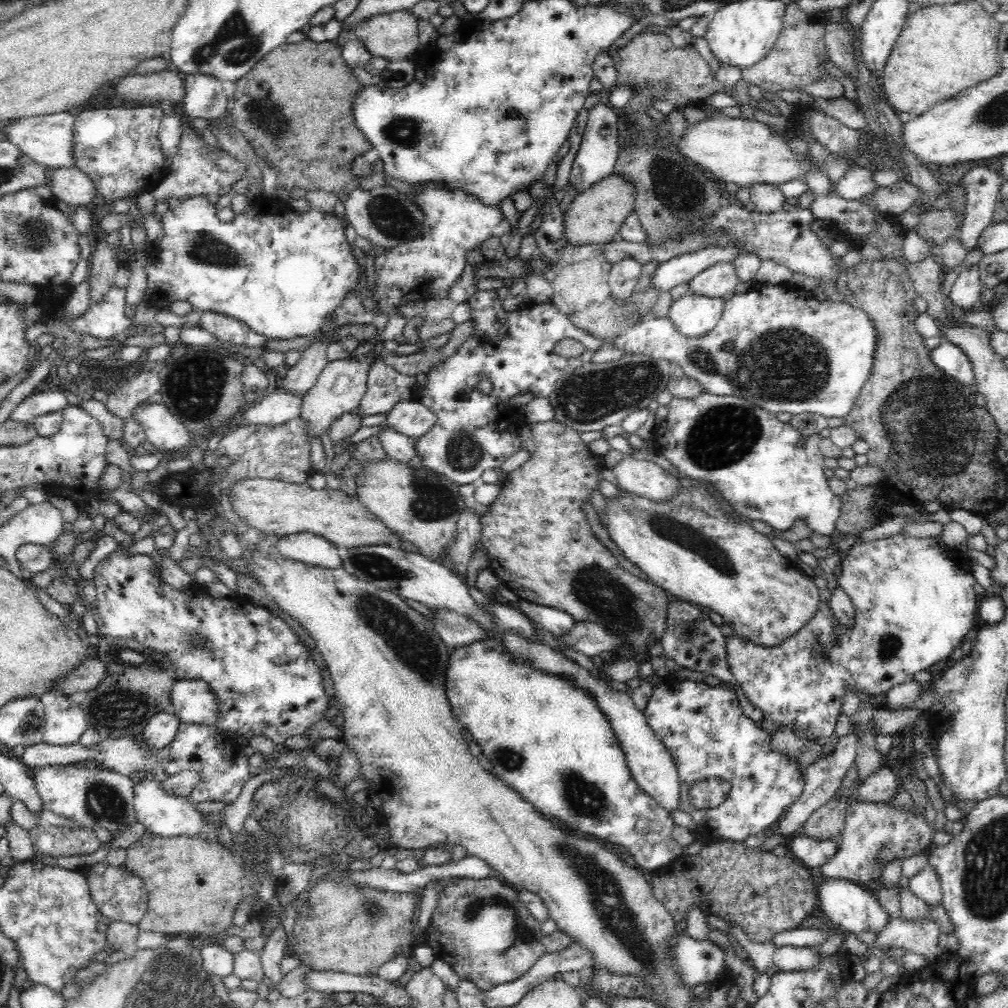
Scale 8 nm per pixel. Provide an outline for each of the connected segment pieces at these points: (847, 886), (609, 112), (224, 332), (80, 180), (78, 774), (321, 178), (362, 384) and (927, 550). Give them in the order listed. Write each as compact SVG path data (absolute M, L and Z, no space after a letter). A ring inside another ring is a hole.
M850 879L824 880L822 886L817 888L817 900L820 900L820 906L822 906L820 912L824 912L830 918L833 926L838 926L842 930L843 936L848 934L856 936L866 931L870 931L877 936L891 920L879 900L875 898L872 890L862 890L860 885L856 886Z
M605 100L600 106L592 108L588 116L589 121L581 136L580 146L576 152L573 161L572 171L569 183L574 189L574 194L580 194L582 191L602 182L602 179L613 175L615 166L619 157L621 148L620 137L620 115L617 110L612 108Z
M212 311L201 314L199 326L211 332L216 338L238 344L238 346L256 348L266 344L266 337L256 334L248 325Z
M62 168L56 171L50 169L49 174L56 201L73 206L86 206L96 198L96 187L92 179L77 168Z
M72 764L44 765L29 769L43 808L71 820L74 827L94 833L98 828L106 828L111 842L139 822L134 808L134 783L129 776L108 769L90 769Z
M302 40L297 44L281 45L258 62L242 80L235 82L234 100L228 106L232 124L242 132L256 156L277 173L280 188L289 193L294 190L324 190L336 195L338 206L343 207L353 190L369 191L387 185L382 162L378 161L369 178L357 178L352 174L351 162L364 151L371 149L363 132L354 119L354 100L364 88L353 70L341 56L341 44L332 40L311 42Z
M376 348L361 361L348 361L348 359L338 359L328 361L322 369L312 388L303 396L302 406L300 406L300 418L306 421L306 437L308 443L329 432L329 426L344 413L354 411L362 400L367 389L367 374L370 364L374 358L381 355L382 350Z
M905 536L872 539L868 544L852 546L841 558L838 585L845 586L854 609L852 626L839 624L827 603L818 606L809 624L778 646L757 646L734 634L725 636L726 659L730 673L748 702L762 711L764 720L772 720L778 729L804 732L812 737L833 740L836 723L842 713L842 697L849 691L860 692L877 702L890 688L914 680L922 670L949 659L959 640L969 636L979 599L974 594L976 580L972 564L964 554L950 550L940 538L913 540Z

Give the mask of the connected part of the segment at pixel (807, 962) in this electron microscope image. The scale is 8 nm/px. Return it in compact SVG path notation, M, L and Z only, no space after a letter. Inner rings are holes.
M777 947L772 964L778 971L806 971L818 969L821 960L808 947Z

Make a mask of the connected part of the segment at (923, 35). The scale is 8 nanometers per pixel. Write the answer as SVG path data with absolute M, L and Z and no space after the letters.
M978 1L930 5L917 10L905 19L903 30L888 58L884 75L880 77L879 83L885 100L896 114L905 112L918 116L932 106L956 98L964 90L994 78L1002 70L998 53L1000 32L1001 24L993 15L984 11Z

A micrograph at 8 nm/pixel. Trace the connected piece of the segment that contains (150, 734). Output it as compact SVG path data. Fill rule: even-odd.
M160 711L151 716L148 719L148 724L145 724L142 732L143 740L148 746L159 752L174 740L180 723L178 715Z

